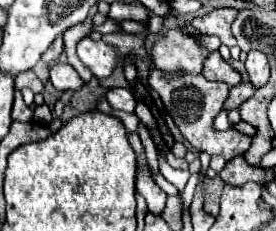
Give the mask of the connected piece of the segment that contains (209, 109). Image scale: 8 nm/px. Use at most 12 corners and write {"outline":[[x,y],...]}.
{"outline":[[151,68],[161,98],[193,148],[225,160],[247,152],[251,136],[219,132],[215,116],[229,86],[203,74]]}

